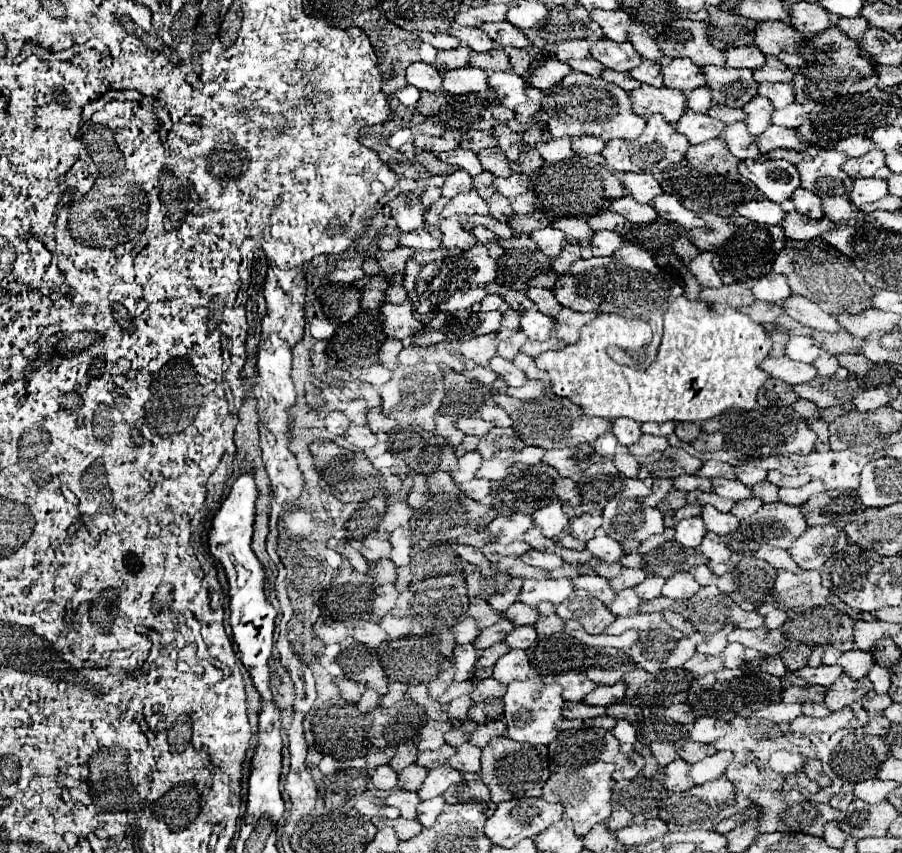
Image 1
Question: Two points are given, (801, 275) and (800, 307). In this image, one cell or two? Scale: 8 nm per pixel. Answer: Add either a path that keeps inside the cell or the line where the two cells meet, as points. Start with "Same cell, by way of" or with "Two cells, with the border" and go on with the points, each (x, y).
Two cells, with the border (793, 295), (805, 296), (806, 298), (812, 300), (812, 302), (818, 304), (818, 306), (820, 306), (822, 310), (825, 310), (830, 314), (836, 315)

